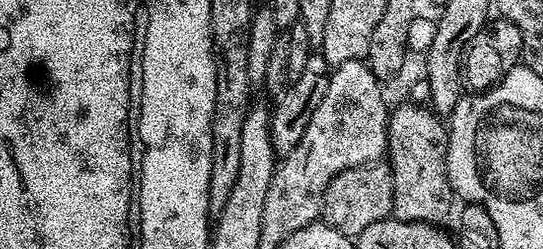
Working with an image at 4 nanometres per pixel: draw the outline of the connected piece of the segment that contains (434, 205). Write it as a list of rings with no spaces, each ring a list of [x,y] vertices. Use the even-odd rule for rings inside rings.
[[[406,101],[399,108],[390,112],[387,121],[387,149],[386,158],[389,160],[391,176],[393,177],[393,205],[391,215],[401,221],[414,223],[446,224],[446,219],[453,215],[451,199],[453,192],[451,182],[447,176],[447,133],[448,124],[431,110],[430,106],[420,105],[418,102]]]

